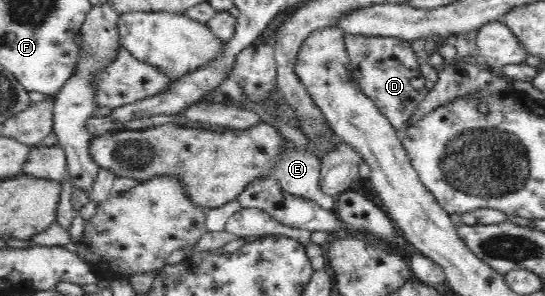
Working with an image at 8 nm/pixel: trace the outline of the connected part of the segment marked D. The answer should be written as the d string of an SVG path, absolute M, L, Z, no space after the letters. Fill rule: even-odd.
M346 33L344 44L354 70L354 80L402 137L412 126L411 120L420 109L423 99L429 95L419 67L419 57L413 51L411 42L398 37Z

